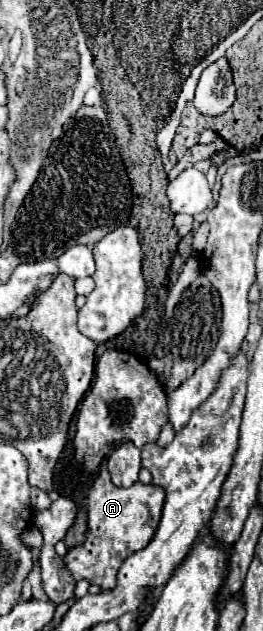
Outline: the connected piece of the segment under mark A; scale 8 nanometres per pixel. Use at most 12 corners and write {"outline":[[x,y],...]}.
{"outline":[[102,467],[88,531],[64,565],[76,581],[116,587],[124,559],[148,545],[164,489],[116,487]]}

